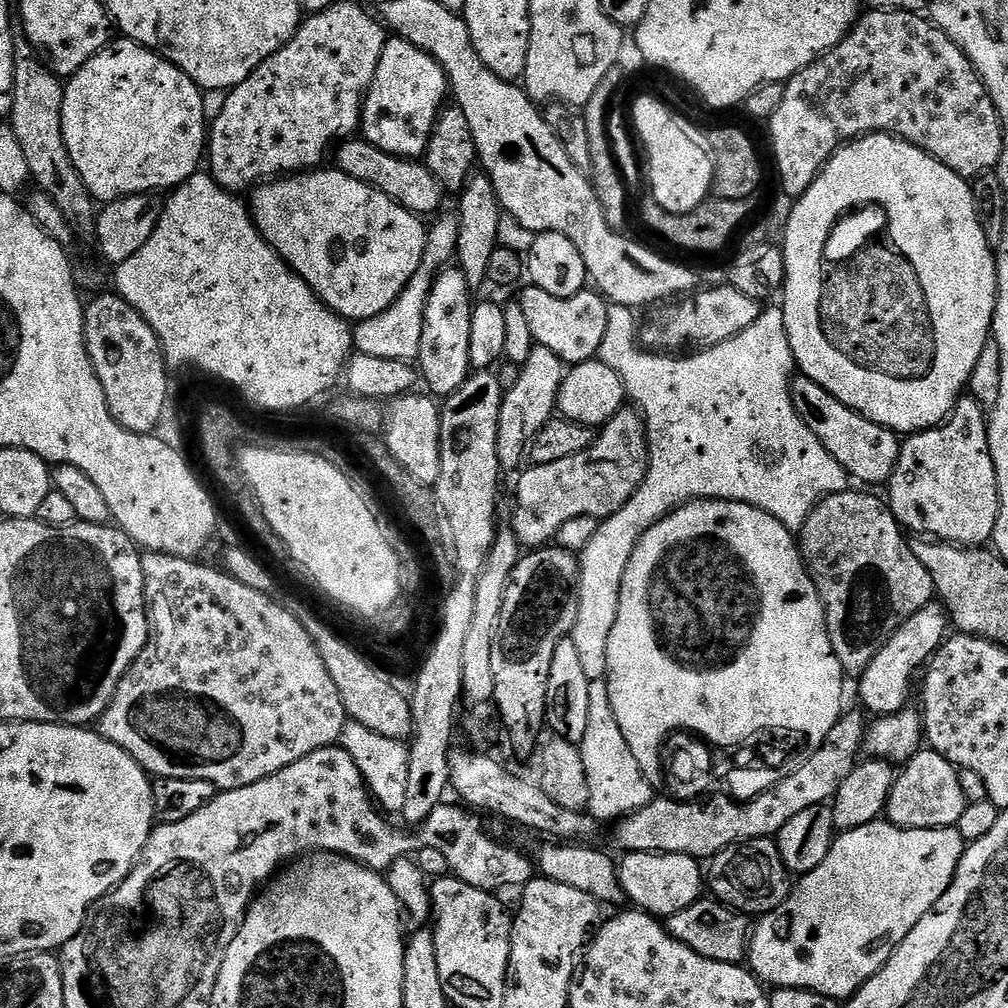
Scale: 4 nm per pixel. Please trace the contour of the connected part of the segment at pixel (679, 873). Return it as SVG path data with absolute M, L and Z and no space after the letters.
M629 852L623 858L625 860L618 864L620 889L627 903L632 903L629 905L639 911L657 918L667 918L701 899L706 880L702 875L701 861L695 860L693 856L669 852Z

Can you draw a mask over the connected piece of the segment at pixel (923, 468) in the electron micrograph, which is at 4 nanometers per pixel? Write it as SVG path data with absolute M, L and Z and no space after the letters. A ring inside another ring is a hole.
M969 394L961 395L956 401L955 408L949 414L947 420L943 424L938 424L934 428L927 428L924 432L911 433L900 445L900 457L894 466L894 474L892 479L886 485L886 503L896 516L896 521L900 523L900 527L912 532L925 532L925 537L935 538L940 542L947 542L957 546L984 546L991 541L994 534L994 522L998 518L998 510L1000 509L1000 499L998 498L998 482L994 474L994 458L990 458L990 442L988 441L988 422L986 419L986 409L979 404L975 398Z

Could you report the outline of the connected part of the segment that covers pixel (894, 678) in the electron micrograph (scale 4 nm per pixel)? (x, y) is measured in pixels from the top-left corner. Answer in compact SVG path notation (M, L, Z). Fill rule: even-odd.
M933 602L922 606L922 610L914 613L905 624L899 625L881 643L878 654L868 663L864 672L859 673L858 676L860 700L865 704L863 707L869 713L873 712L871 714L873 717L891 716L906 707L907 700L904 699L908 696L908 683L911 682L912 675L916 671L919 673L932 659L932 655L940 649L949 628L950 621L947 612L939 603Z

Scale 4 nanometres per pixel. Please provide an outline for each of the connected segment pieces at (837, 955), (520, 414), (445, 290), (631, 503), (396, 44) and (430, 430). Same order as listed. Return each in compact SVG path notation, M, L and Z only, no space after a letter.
M877 822L866 826L858 826L849 832L840 832L833 839L832 849L826 854L823 862L812 872L807 872L805 876L799 877L798 883L774 911L764 913L755 921L750 932L746 953L747 967L757 980L771 986L773 989L805 988L811 992L828 996L837 1002L851 1000L852 995L892 957L892 951L902 943L906 938L906 934L910 934L910 930L914 930L914 926L918 926L920 919L936 905L938 898L942 898L942 894L946 894L946 890L956 873L956 868L960 865L961 858L964 857L965 847L966 841L960 837L960 833L956 828L914 830L913 828L899 828L887 822Z
M536 344L530 350L530 358L526 358L526 362L520 365L518 383L504 393L504 401L500 407L500 433L496 449L501 469L519 469L525 463L523 460L526 460L532 441L546 427L548 421L553 419L558 390L564 381L565 371L566 365L558 358L558 354L541 344Z
M449 266L436 275L422 326L422 347L418 349L418 376L433 397L443 398L454 394L473 371L470 358L472 341L473 289L459 267Z
M608 304L606 338L602 338L598 358L610 366L610 370L620 374L627 399L644 418L644 431L648 433L648 473L634 495L613 516L600 520L594 538L590 538L578 553L578 616L570 639L574 646L578 646L582 670L588 680L607 677L606 646L618 616L622 574L642 534L666 513L690 500L733 500L766 510L766 514L778 518L782 526L799 530L820 501L850 488L848 472L830 458L826 446L814 438L810 426L806 426L798 410L794 410L792 378L797 366L783 307L765 307L754 326L695 354L661 354L642 350L638 343L636 320L632 316L635 316L633 309L621 304Z
M389 39L364 98L364 110L360 113L363 139L391 156L423 157L428 150L432 127L445 107L444 95L447 97L449 92L446 74L433 56L405 40Z
M431 395L398 396L386 408L386 419L382 425L382 440L388 445L388 452L420 484L435 485L440 469L440 409Z

